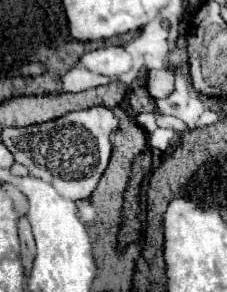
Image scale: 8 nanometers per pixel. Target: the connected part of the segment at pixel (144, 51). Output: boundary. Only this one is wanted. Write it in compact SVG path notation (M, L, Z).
M162 17L150 21L146 27L142 27L140 35L126 45L126 51L132 55L136 67L162 69L164 65L168 65L170 45L166 21Z

